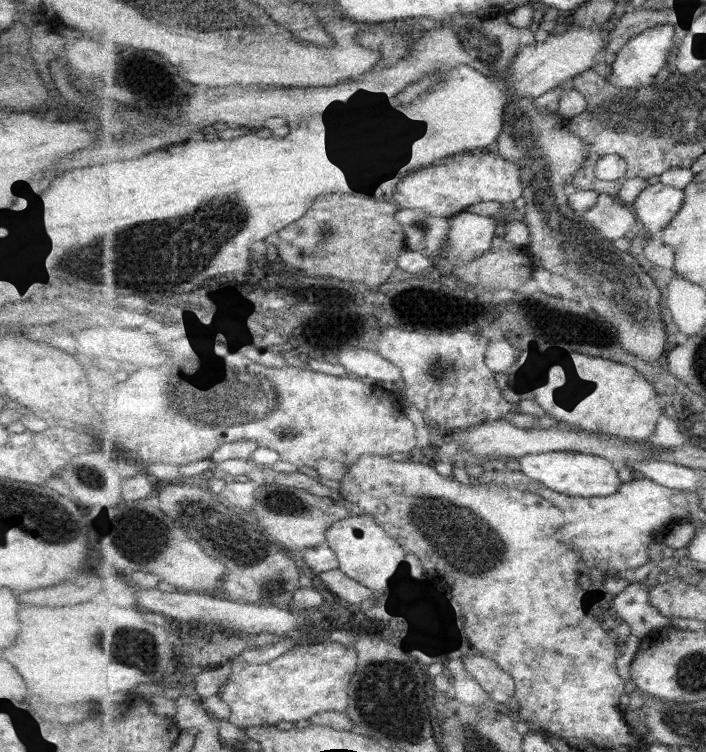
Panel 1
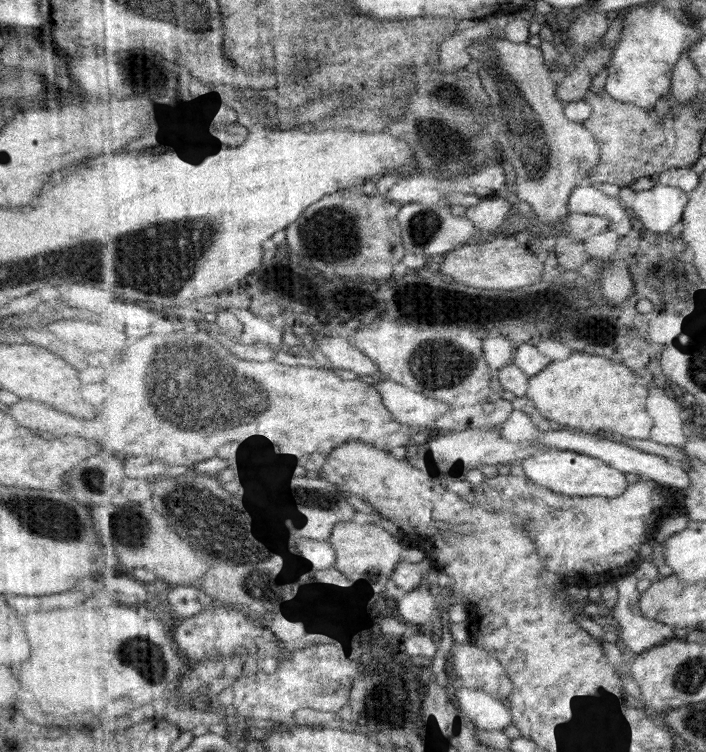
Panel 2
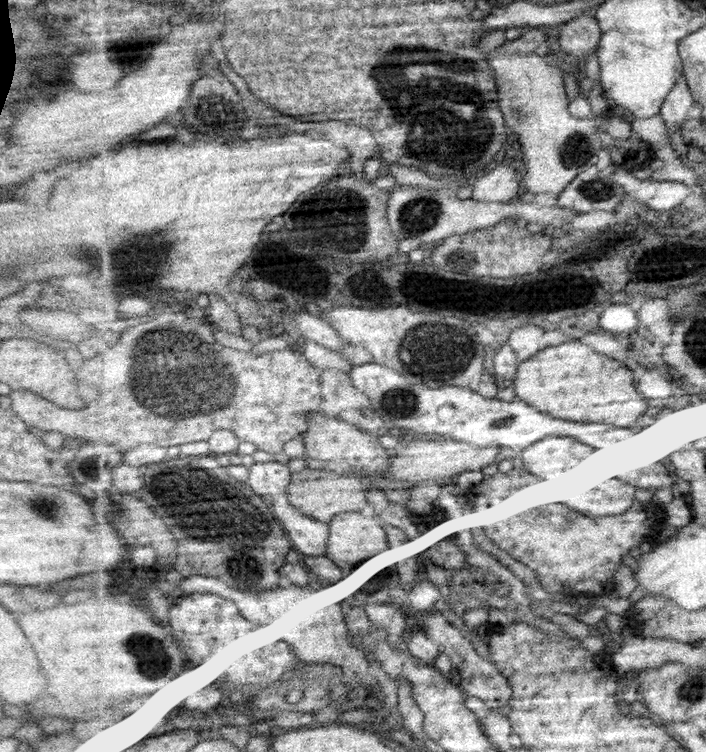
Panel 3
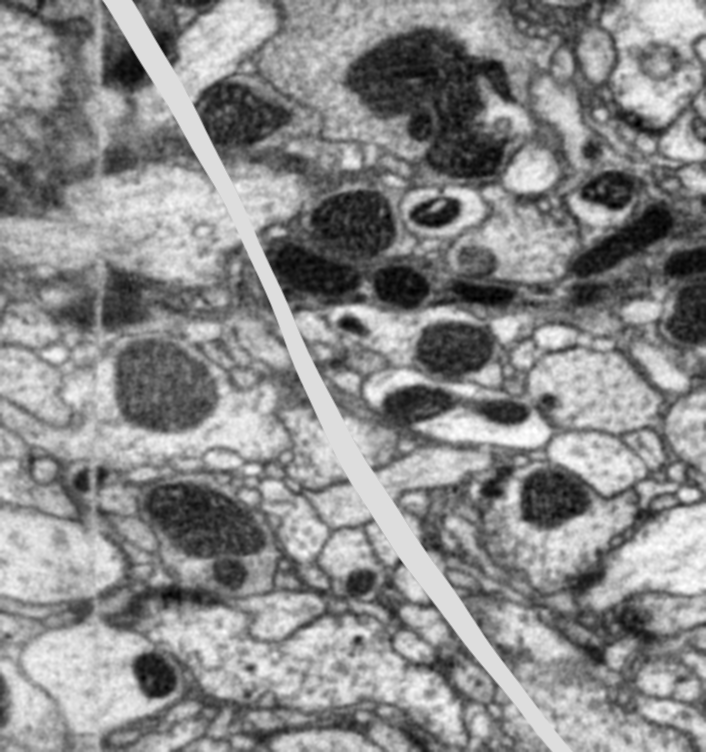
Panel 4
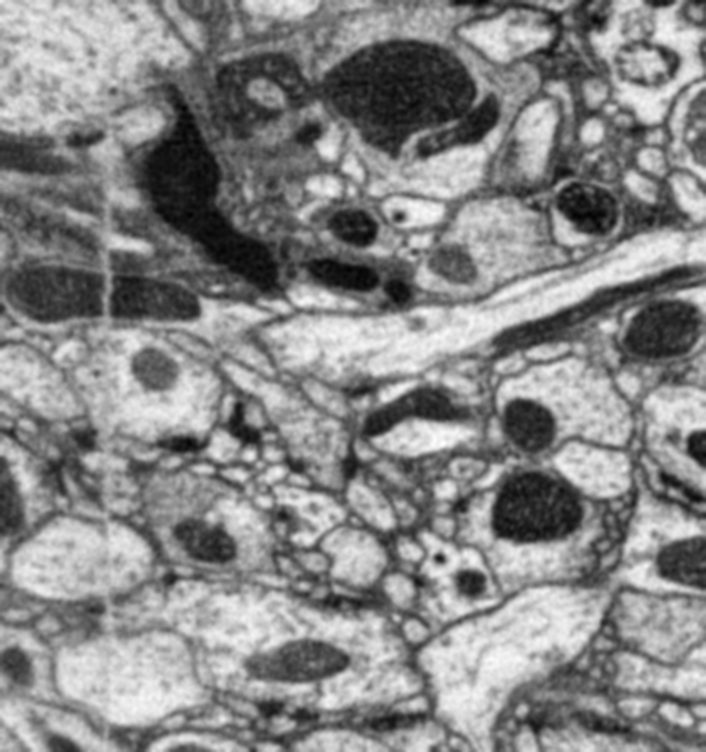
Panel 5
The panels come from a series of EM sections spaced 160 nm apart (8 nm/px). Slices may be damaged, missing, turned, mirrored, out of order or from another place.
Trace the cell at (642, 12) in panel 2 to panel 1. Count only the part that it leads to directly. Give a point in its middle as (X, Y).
(637, 66)

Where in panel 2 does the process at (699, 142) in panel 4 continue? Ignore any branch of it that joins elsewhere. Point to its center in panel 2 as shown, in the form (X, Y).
(688, 83)

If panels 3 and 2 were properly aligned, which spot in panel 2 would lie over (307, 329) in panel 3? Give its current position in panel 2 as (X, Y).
(314, 341)

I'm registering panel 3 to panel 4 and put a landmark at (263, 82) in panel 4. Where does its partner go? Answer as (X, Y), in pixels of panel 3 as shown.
(247, 76)

